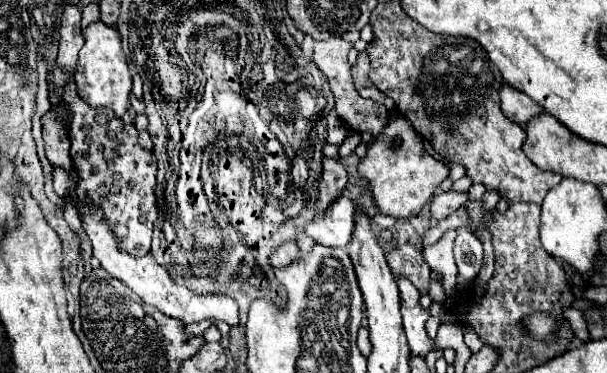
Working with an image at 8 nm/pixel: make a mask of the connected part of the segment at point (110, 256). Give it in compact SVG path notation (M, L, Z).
M53 165L53 189L59 197L71 197L79 217L81 217L81 223L83 223L83 229L87 233L87 237L91 239L91 245L93 245L93 257L99 259L101 267L105 271L109 271L115 279L123 281L125 285L129 285L129 289L133 289L147 305L151 307L157 307L159 311L163 311L167 317L173 317L173 319L179 319L183 323L195 323L195 321L203 321L203 319L211 319L211 321L225 321L229 323L231 327L237 327L239 325L239 313L237 313L237 303L235 299L227 297L227 295L221 295L221 293L211 293L211 295L199 295L179 283L175 283L167 271L167 267L159 265L151 253L147 253L145 257L133 257L129 255L127 251L119 249L117 247L117 241L107 225L107 219L103 215L103 211L95 205L91 205L91 199L89 197L79 197L75 191L77 191L77 185L79 185L79 173L75 167L71 167L69 171L67 169L61 169L61 167L55 167Z

